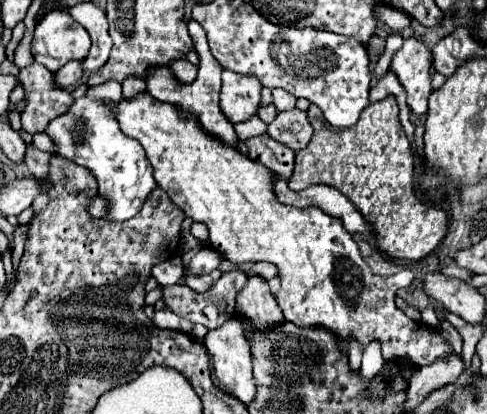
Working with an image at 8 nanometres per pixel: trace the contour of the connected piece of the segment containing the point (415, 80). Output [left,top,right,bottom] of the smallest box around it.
[390,37,432,115]

